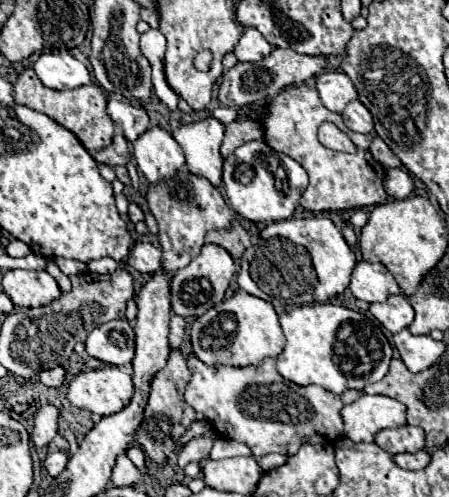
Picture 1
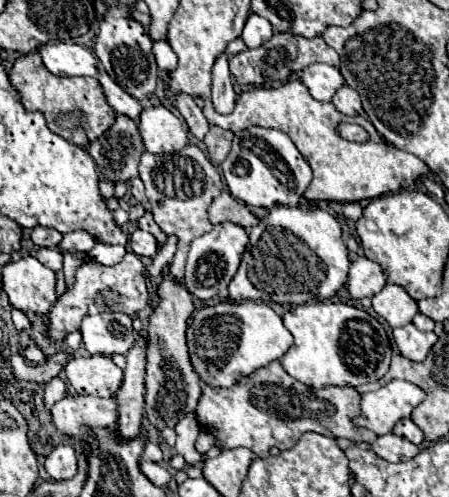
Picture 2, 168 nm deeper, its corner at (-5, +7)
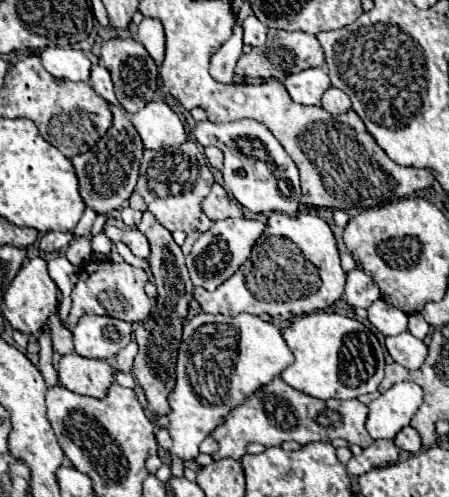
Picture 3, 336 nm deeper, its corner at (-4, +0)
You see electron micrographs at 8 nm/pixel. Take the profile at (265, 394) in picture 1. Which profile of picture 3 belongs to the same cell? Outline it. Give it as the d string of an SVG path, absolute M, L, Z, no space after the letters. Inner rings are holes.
M282 377L272 379L268 385L254 391L240 407L234 407L210 435L218 443L218 451L212 455L214 459L242 459L246 455L248 443L262 443L264 447L274 447L284 441L298 441L306 445L310 441L332 441L334 437L342 437L348 443L356 443L362 449L370 447L374 439L366 431L366 415L368 407L358 399L314 399L288 383Z

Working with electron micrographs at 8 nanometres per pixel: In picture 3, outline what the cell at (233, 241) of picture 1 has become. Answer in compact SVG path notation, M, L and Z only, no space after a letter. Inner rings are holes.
M218 183L212 185L210 195L202 201L202 211L208 215L210 221L230 219L230 217L244 217L242 207L236 199L232 199Z

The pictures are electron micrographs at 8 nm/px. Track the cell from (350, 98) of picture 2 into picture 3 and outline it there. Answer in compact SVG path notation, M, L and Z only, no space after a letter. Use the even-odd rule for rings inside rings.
M330 87L322 97L322 107L332 115L342 115L342 113L352 109L352 103L350 103L350 99L344 91L340 91L336 87Z

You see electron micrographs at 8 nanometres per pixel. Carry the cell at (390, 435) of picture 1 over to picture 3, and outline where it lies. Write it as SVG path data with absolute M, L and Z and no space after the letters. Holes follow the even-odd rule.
M404 427L404 429L396 435L394 441L396 441L396 445L398 445L400 449L410 451L410 453L418 453L418 451L422 449L422 445L420 445L420 435L418 435L418 431L412 429L412 427Z

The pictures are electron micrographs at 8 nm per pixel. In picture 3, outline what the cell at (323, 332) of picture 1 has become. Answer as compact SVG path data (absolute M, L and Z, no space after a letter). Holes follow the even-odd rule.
M310 313L294 319L284 331L284 341L294 353L294 363L282 371L282 379L294 389L316 399L354 399L362 393L374 393L384 379L384 351L376 335L358 319L350 319L338 313Z

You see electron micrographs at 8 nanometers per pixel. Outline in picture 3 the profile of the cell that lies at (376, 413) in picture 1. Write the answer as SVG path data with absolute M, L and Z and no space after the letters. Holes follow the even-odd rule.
M404 381L404 383L396 383L392 385L388 391L384 391L378 399L374 399L372 403L368 403L368 421L366 421L366 429L370 433L372 439L394 439L396 433L402 429L402 427L408 427L410 425L410 419L412 415L420 409L422 405L422 387L412 383L412 381Z

